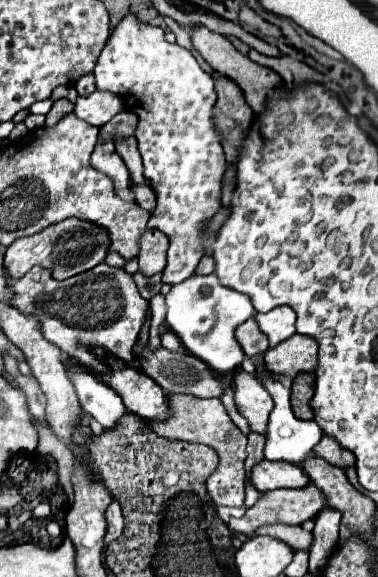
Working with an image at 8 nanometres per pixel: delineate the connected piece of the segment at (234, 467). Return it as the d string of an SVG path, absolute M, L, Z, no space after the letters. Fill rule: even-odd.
M167 394L167 404L171 410L171 416L167 420L145 420L157 436L163 436L167 440L181 440L181 442L197 442L207 444L219 454L219 466L217 470L207 478L207 494L211 496L215 506L243 506L245 500L245 446L247 436L243 436L231 418L227 416L223 404L219 398L199 400L189 394Z

